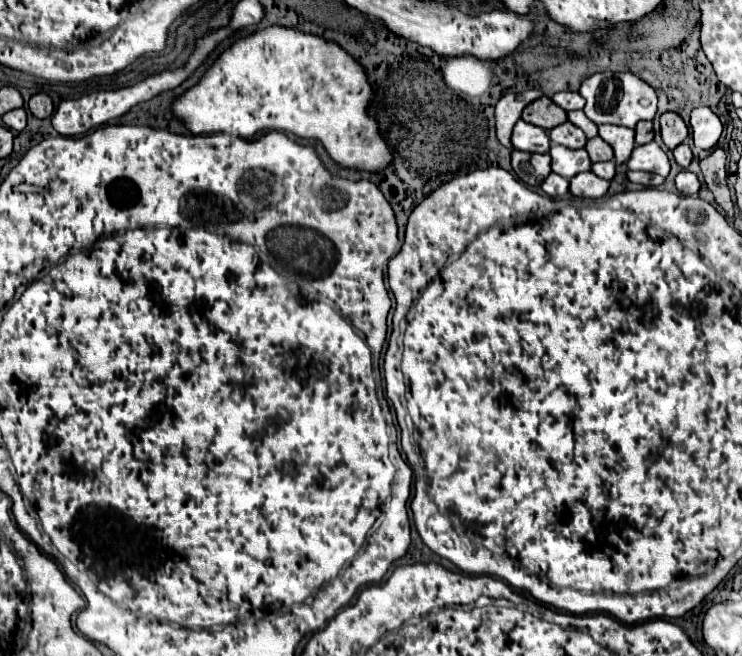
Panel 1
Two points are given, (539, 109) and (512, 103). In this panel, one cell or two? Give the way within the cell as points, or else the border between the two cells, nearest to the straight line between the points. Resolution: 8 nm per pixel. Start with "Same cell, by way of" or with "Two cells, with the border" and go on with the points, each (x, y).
Two cells, with the border (521, 119), (521, 115), (524, 111), (524, 108), (528, 104), (530, 104), (530, 102), (533, 102), (534, 100), (541, 98), (543, 95)

